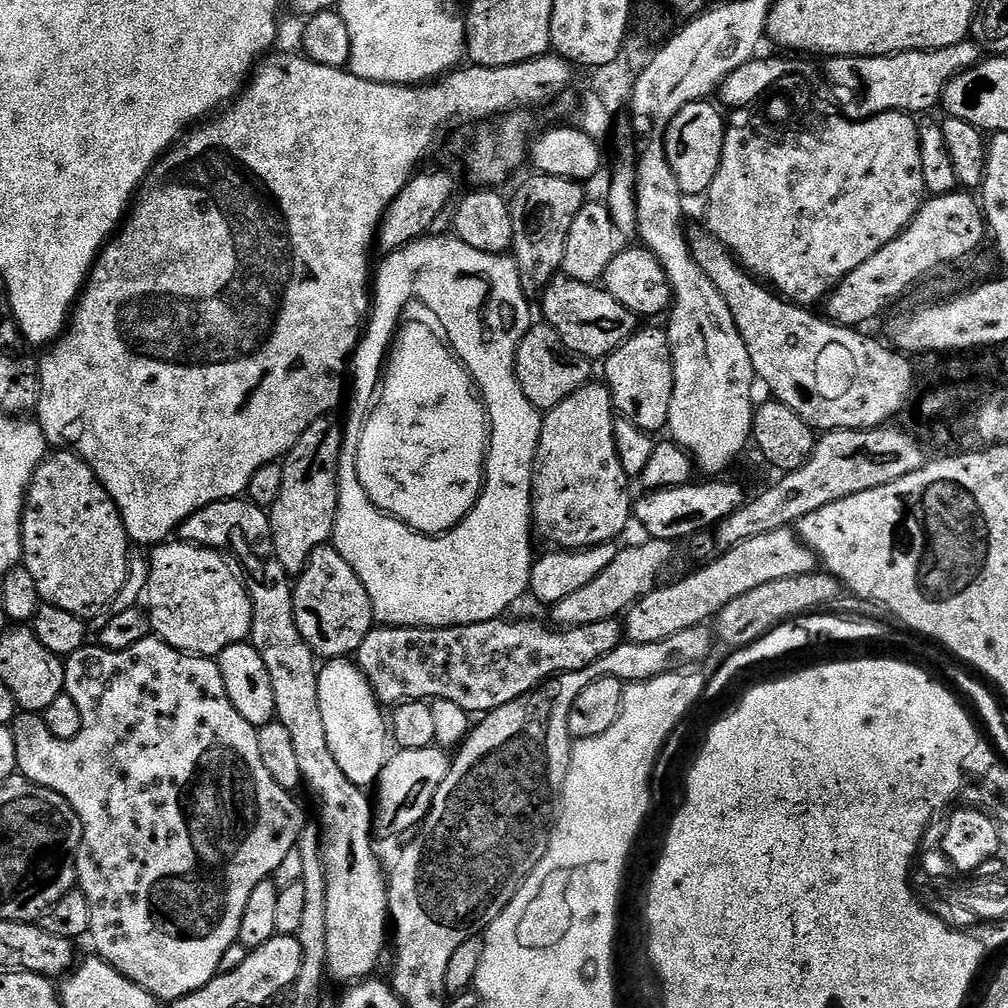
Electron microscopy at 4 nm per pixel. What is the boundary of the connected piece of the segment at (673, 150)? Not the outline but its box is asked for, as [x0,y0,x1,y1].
[663,100,726,198]

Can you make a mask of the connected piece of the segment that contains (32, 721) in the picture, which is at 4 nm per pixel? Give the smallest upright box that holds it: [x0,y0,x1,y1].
[10,638,302,1000]

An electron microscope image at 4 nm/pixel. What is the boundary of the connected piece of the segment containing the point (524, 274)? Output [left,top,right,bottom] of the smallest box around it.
[510,174,586,293]

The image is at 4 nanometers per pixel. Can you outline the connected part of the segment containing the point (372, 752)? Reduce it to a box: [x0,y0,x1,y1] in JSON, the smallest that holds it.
[318,657,388,789]

